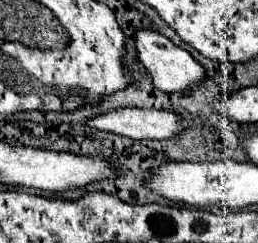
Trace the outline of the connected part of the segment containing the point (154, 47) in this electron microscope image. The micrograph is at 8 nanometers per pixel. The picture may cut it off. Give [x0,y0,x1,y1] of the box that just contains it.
[135,29,205,93]

